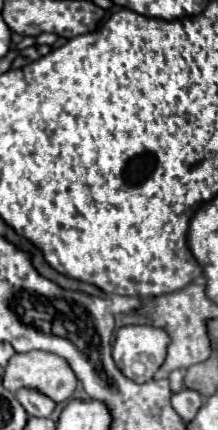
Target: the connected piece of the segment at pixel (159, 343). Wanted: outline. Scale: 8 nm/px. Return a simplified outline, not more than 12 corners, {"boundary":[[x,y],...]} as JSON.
{"boundary":[[126,325],[112,357],[134,383],[154,377],[166,357],[166,331]]}

